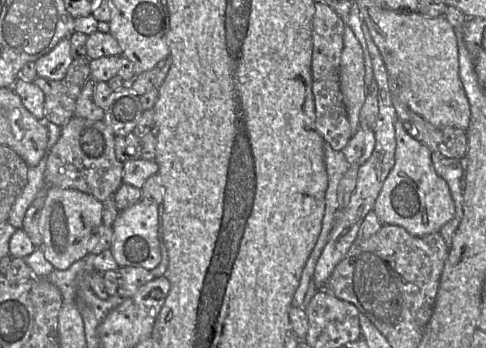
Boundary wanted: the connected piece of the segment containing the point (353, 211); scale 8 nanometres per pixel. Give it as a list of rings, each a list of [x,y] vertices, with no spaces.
[[[362,20],[363,42],[365,43],[372,61],[374,79],[378,86],[379,112],[373,128],[375,132],[375,147],[370,157],[359,166],[357,183],[348,204],[341,210],[329,233],[321,255],[319,256],[313,275],[313,282],[318,290],[326,289],[327,281],[336,265],[345,257],[352,244],[357,239],[358,231],[367,213],[373,210],[375,201],[381,191],[383,183],[395,164],[395,122],[398,120],[396,110],[391,99],[389,76],[381,53],[375,44],[366,24]]]

